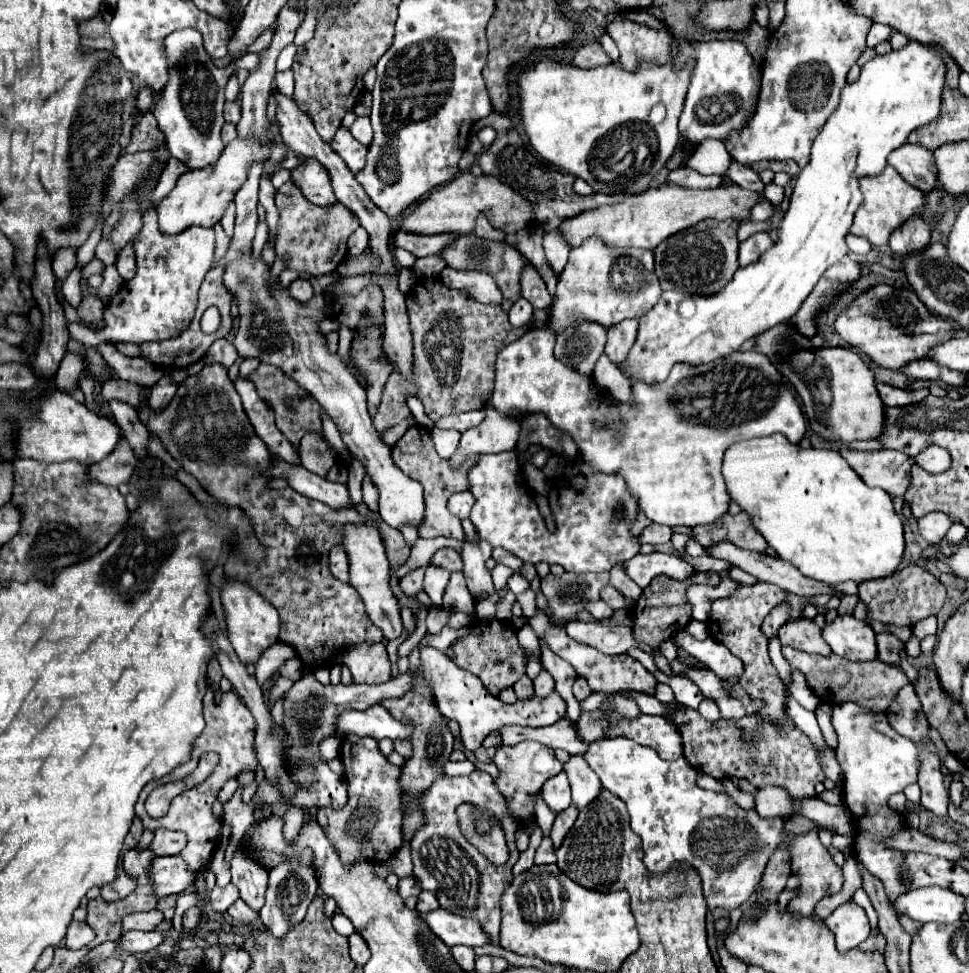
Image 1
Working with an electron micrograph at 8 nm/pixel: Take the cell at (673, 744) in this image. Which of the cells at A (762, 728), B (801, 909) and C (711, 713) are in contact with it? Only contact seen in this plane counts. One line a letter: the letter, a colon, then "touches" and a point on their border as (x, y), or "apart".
A: touches (680, 737)
B: touches (647, 746)
C: apart

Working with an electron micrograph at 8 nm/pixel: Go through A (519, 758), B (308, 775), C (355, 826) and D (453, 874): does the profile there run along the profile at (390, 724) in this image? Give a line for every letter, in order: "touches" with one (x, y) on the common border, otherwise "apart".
A: apart
B: touches (350, 709)
C: touches (360, 736)
D: apart

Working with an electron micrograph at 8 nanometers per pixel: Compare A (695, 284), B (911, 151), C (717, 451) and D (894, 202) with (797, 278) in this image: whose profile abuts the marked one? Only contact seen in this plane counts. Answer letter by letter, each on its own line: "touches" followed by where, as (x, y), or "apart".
A: touches (702, 294)
B: touches (893, 151)
C: touches (684, 363)
D: touches (862, 194)

